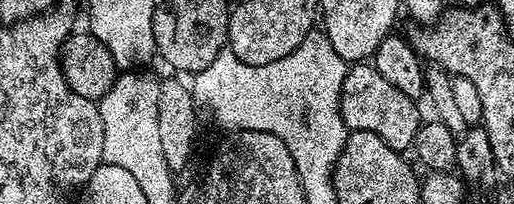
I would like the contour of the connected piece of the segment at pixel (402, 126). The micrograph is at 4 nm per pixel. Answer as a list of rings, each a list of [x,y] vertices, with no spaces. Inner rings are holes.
[[[356,62],[349,67],[342,88],[340,113],[346,126],[354,132],[373,132],[390,146],[390,150],[404,154],[415,145],[416,135],[422,123],[421,105],[410,99],[402,90],[397,90],[371,63]]]

